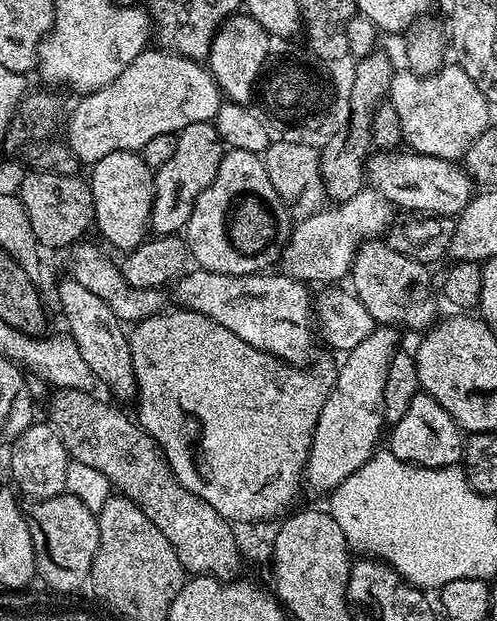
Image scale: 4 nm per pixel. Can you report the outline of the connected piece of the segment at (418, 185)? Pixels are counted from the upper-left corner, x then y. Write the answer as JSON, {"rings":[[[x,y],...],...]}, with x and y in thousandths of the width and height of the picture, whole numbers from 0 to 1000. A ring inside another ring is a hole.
{"rings":[[[763,243],[742,259],[742,291],[789,332],[837,337],[843,346],[915,353],[946,327],[958,293],[930,264],[833,243]]]}

